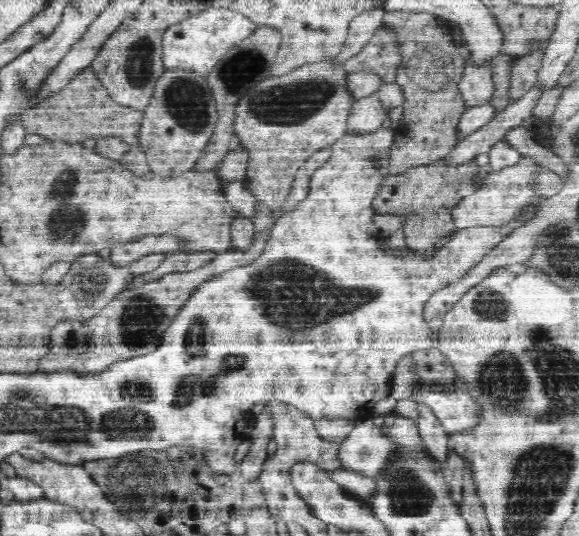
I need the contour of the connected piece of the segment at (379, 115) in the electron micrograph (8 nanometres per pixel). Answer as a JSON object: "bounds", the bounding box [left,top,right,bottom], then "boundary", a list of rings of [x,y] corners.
{"bounds":[347,91,389,132],"boundary":[[[377,91],[355,99],[350,111],[347,119],[349,132],[372,132],[382,127],[384,120],[389,116],[389,109],[383,105]]]}

